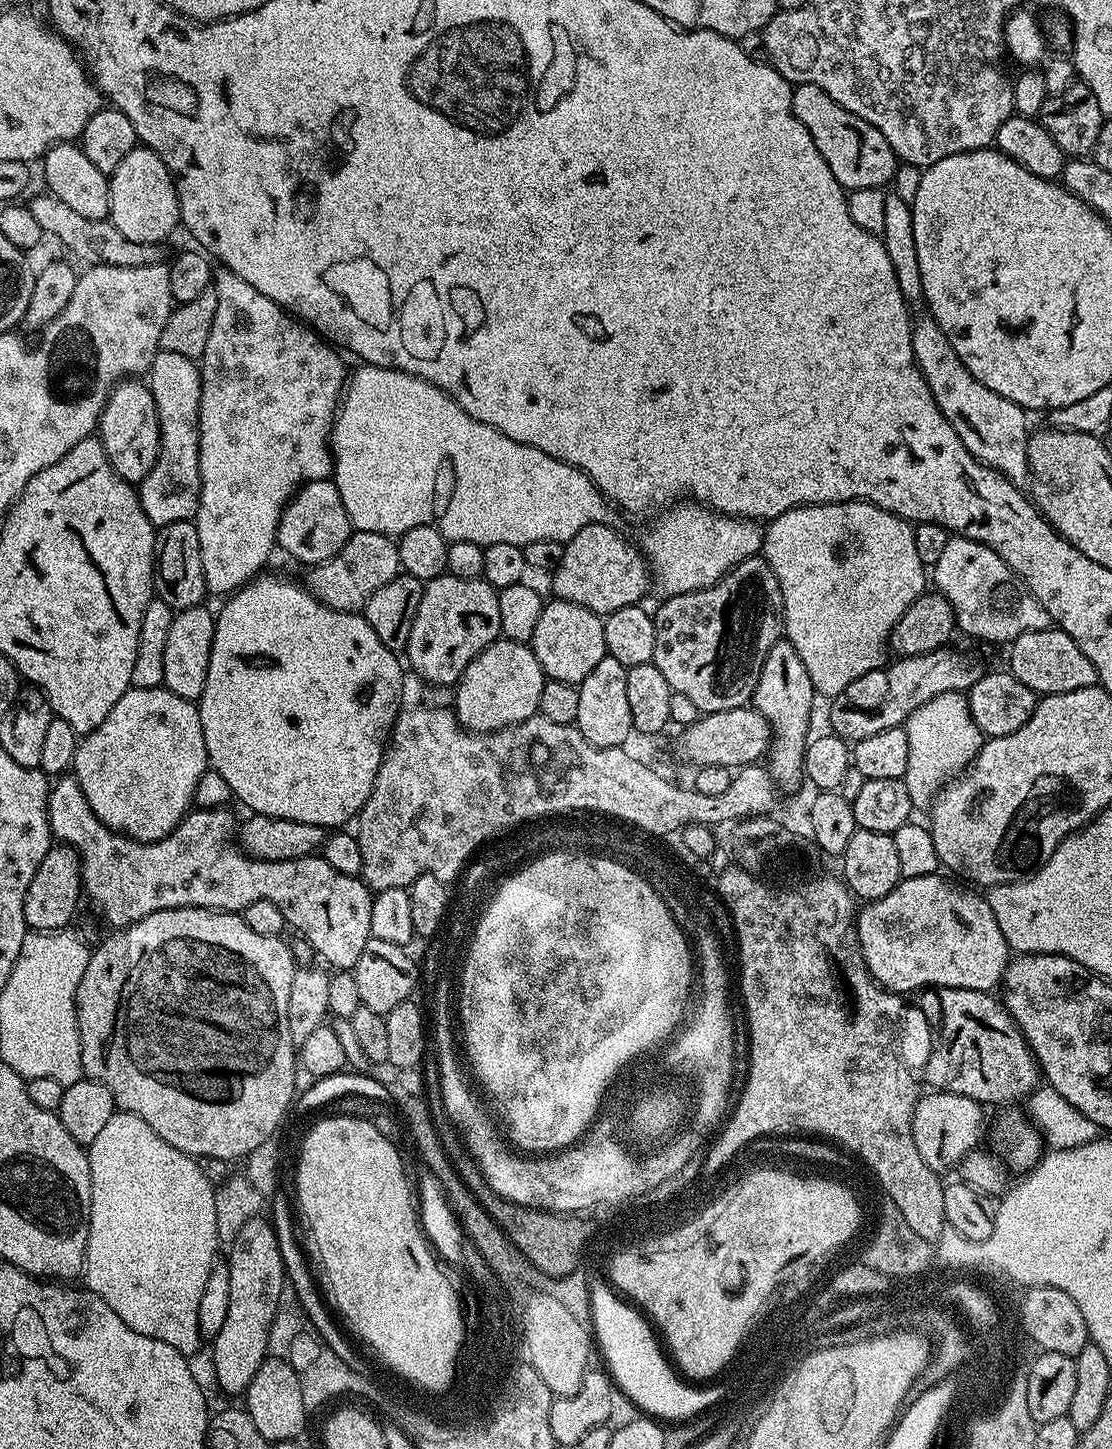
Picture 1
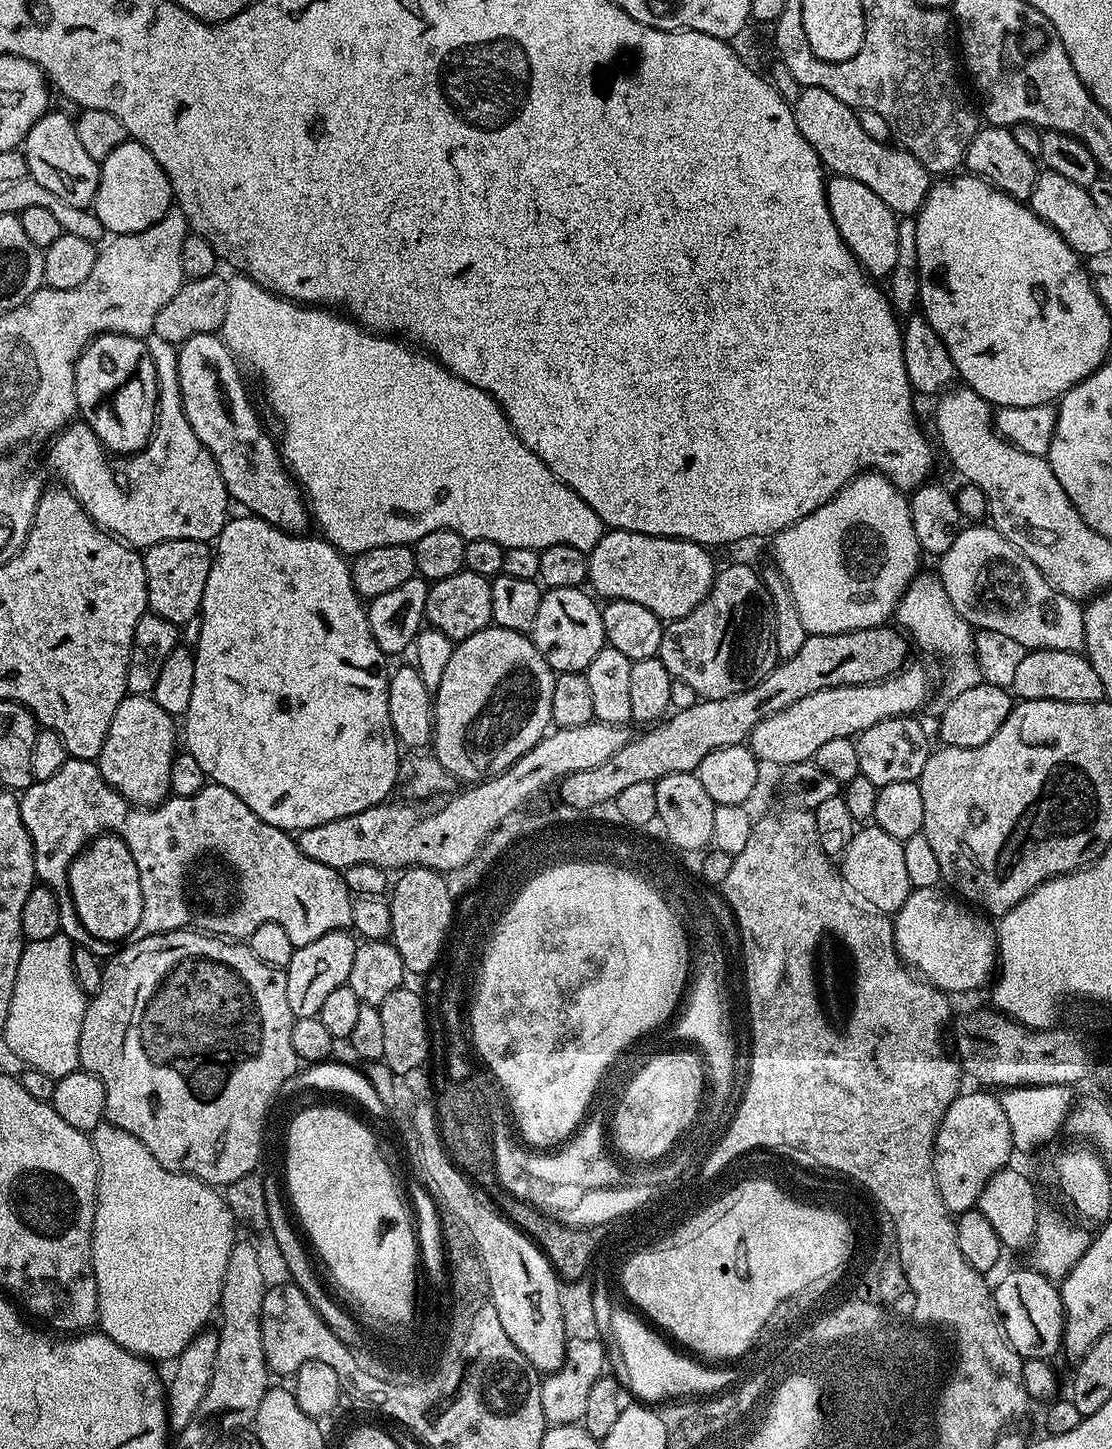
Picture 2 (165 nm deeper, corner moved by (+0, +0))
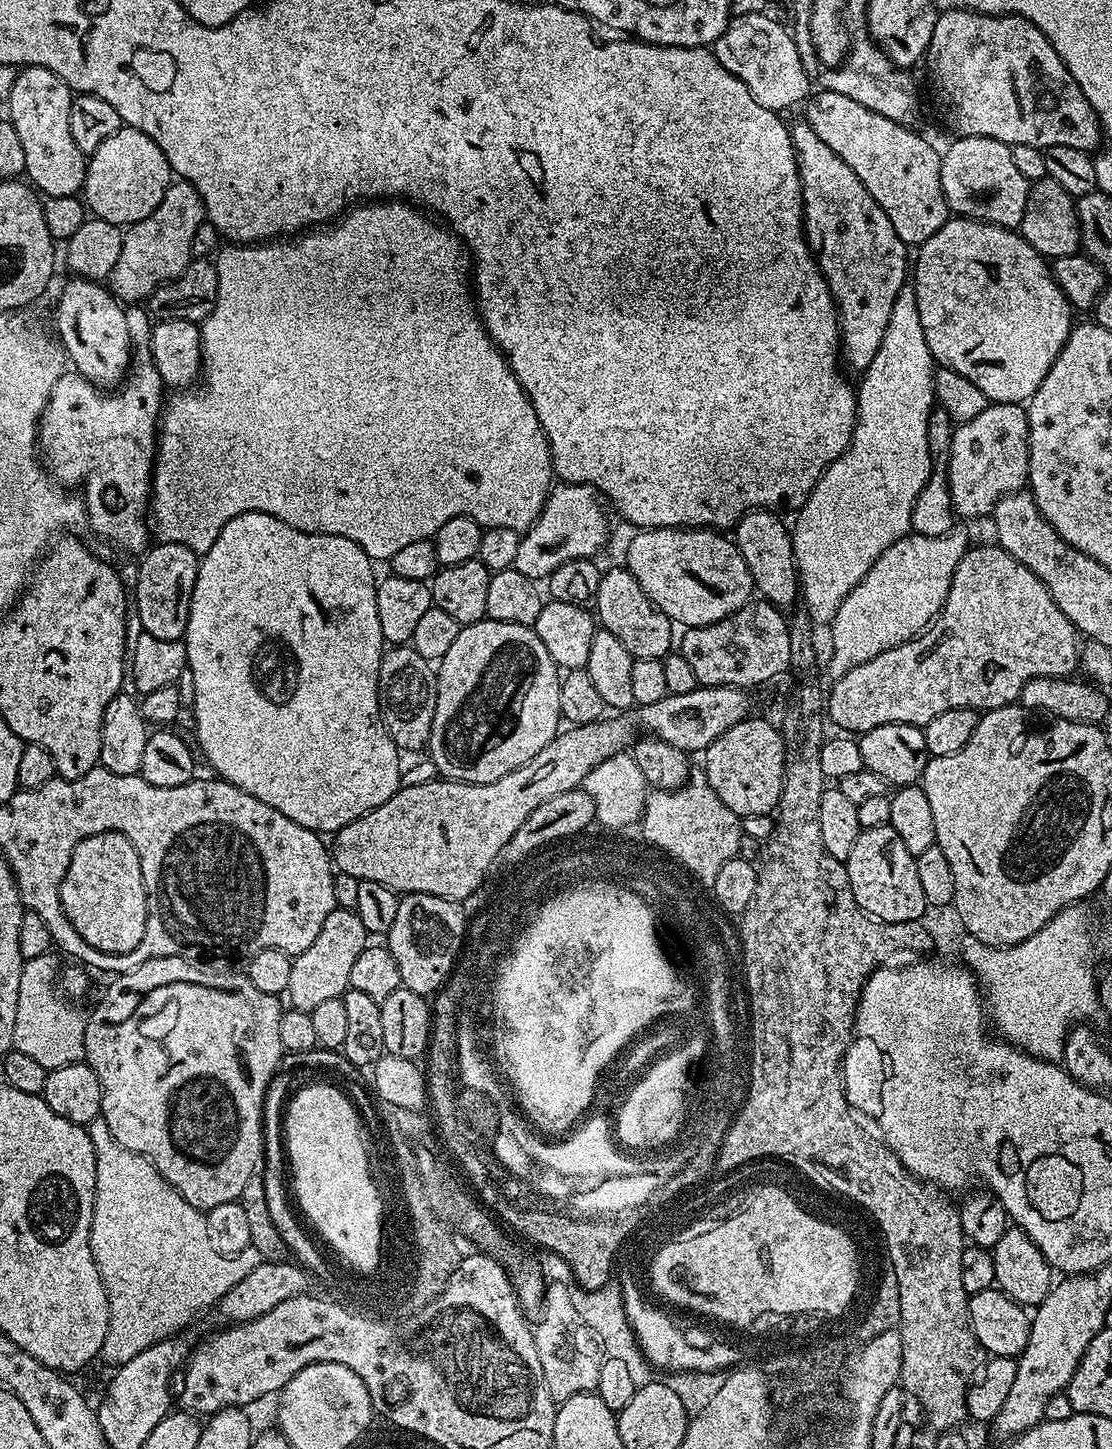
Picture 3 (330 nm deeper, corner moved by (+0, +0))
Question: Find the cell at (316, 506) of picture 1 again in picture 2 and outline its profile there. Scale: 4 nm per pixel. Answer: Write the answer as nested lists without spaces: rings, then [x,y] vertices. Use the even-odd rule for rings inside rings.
[[[211,332],[210,334],[194,334],[194,338],[185,340],[183,344],[178,348],[178,386],[182,390],[182,406],[186,410],[186,422],[190,422],[191,428],[194,430],[194,434],[198,434],[198,438],[206,446],[206,450],[210,450],[210,454],[214,458],[214,462],[218,466],[218,470],[222,474],[222,482],[226,486],[229,497],[233,501],[236,500],[241,504],[241,509],[247,510],[251,515],[261,516],[266,522],[270,522],[275,528],[280,528],[283,532],[290,532],[293,534],[304,534],[309,531],[310,528],[310,509],[308,507],[308,501],[304,494],[304,489],[296,483],[295,476],[292,475],[287,464],[284,463],[283,455],[278,447],[277,441],[272,440],[264,433],[264,428],[260,425],[260,420],[256,417],[256,412],[252,409],[252,404],[248,401],[248,392],[244,389],[244,380],[240,377],[242,373],[241,365],[238,363],[235,356],[228,347],[224,345],[223,339],[217,333]]]

